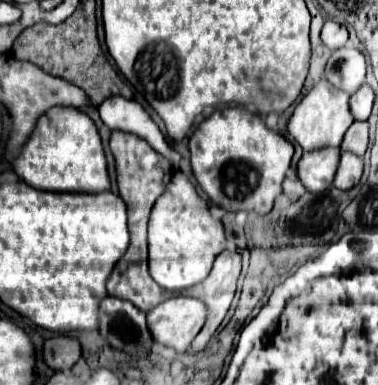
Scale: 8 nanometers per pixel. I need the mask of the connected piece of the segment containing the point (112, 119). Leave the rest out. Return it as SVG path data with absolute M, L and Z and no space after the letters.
M112 96L106 98L100 108L100 118L110 130L122 130L122 132L132 132L140 138L146 138L148 144L154 146L165 158L172 162L174 170L178 170L181 156L170 144L164 140L164 134L158 130L150 114L142 108L142 104L134 100L126 100L124 96Z

